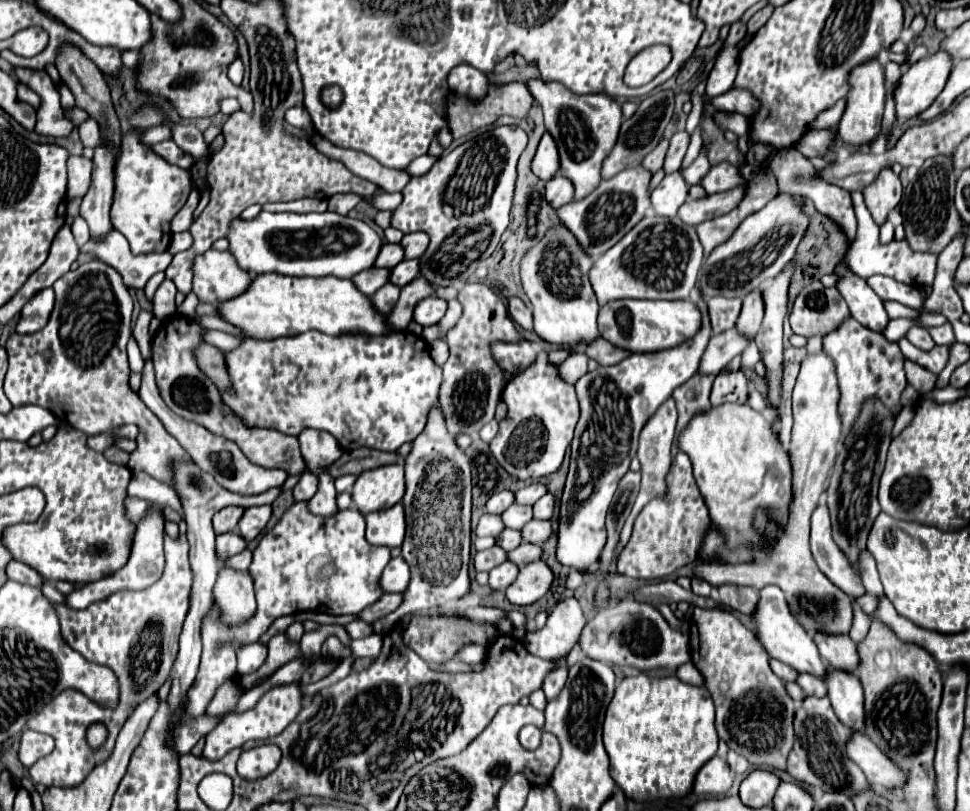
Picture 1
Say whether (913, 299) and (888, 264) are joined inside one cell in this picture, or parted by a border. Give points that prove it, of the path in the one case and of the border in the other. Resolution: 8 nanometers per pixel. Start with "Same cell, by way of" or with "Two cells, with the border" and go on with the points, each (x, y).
Two cells, with the border (868, 281), (870, 277), (880, 274), (891, 277), (892, 279), (899, 281), (900, 283), (905, 283), (906, 285), (918, 288)

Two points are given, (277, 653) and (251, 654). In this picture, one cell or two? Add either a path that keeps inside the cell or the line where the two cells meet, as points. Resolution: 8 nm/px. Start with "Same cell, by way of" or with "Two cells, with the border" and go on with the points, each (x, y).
Two cells, with the border (238, 677), (251, 675), (260, 669), (267, 657), (267, 646)

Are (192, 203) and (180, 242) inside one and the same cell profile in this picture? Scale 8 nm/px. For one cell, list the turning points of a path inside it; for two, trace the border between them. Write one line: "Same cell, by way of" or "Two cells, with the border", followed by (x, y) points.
Two cells, with the border (172, 233), (176, 234), (189, 231)

